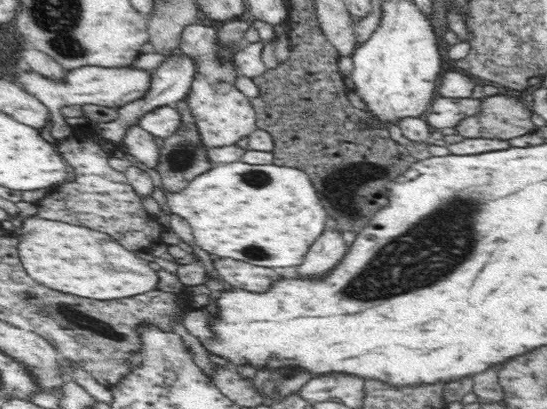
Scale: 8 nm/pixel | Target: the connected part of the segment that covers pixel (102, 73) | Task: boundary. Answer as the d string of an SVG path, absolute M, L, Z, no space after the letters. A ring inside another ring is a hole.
M87 66L66 72L62 82L54 82L42 77L41 74L26 69L26 73L18 73L20 87L27 93L34 95L49 110L52 121L51 134L55 139L62 140L73 133L73 123L65 119L60 112L61 107L68 105L102 105L102 107L122 107L128 103L143 99L151 87L152 71L134 69L132 67L104 68Z

